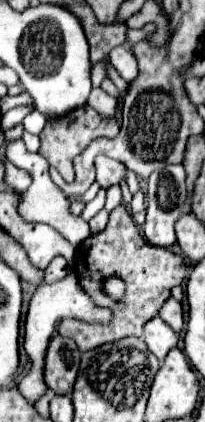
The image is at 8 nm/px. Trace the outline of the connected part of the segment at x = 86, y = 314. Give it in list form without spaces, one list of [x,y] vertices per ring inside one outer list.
[[[74,267],[68,271],[68,275],[62,281],[50,283],[50,285],[40,285],[30,301],[28,307],[28,315],[26,315],[26,333],[24,333],[24,349],[32,361],[30,373],[26,377],[22,377],[22,381],[18,383],[20,393],[24,395],[24,399],[34,405],[46,391],[46,383],[44,383],[44,363],[46,363],[46,351],[48,351],[48,343],[52,339],[52,335],[56,333],[56,327],[60,325],[62,319],[78,319],[84,323],[100,323],[106,325],[112,319],[112,309],[106,307],[98,307],[82,289],[78,275],[74,271]]]

